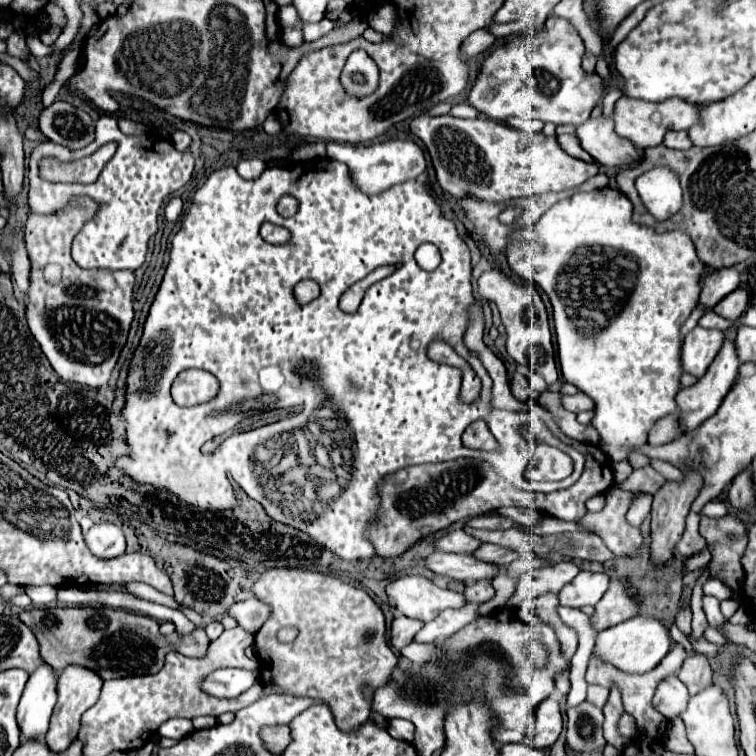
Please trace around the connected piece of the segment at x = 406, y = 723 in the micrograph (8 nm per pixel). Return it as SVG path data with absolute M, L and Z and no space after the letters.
M394 718L394 720L390 720L388 734L390 734L390 736L394 736L394 738L398 738L398 740L412 742L412 738L414 738L414 724L412 724L410 720Z

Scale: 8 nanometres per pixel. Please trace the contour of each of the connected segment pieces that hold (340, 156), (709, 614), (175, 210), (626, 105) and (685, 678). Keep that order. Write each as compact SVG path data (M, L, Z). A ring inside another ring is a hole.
M386 140L380 144L366 146L366 150L350 150L350 144L328 142L326 150L328 150L328 158L344 162L350 168L354 182L366 194L378 194L378 192L394 186L394 184L414 180L426 168L426 160L424 160L420 146L414 142L404 142L404 140Z
M702 596L702 604L704 604L704 612L706 612L706 618L708 618L708 624L718 628L722 622L724 622L724 616L720 614L720 608L718 608L718 600L712 598L712 596Z
M172 196L170 202L168 202L168 206L166 206L166 210L164 210L166 220L174 222L180 216L180 212L182 212L182 200L180 200L180 196Z
M622 96L616 102L612 118L616 124L616 134L622 138L628 138L638 150L658 146L668 130L690 130L692 126L700 124L700 120L702 120L700 106L690 104L682 98L668 98L666 102L650 104L650 102L642 102L642 100L634 100L634 98L626 98L626 96Z
M692 654L684 660L678 672L678 678L688 686L690 696L694 696L698 694L698 690L706 688L706 684L712 682L712 674L714 674L714 668L710 660L704 654Z

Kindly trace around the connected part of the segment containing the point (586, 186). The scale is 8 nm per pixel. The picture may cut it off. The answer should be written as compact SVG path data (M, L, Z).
M596 174L588 182L584 182L578 190L594 190L594 188L604 188L604 186L608 186L608 176L606 174Z

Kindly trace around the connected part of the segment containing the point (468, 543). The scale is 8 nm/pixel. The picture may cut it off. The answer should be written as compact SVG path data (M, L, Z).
M454 530L454 532L448 532L446 536L434 540L434 546L442 552L460 552L460 554L472 554L478 546L480 546L480 540L468 536L464 530Z

